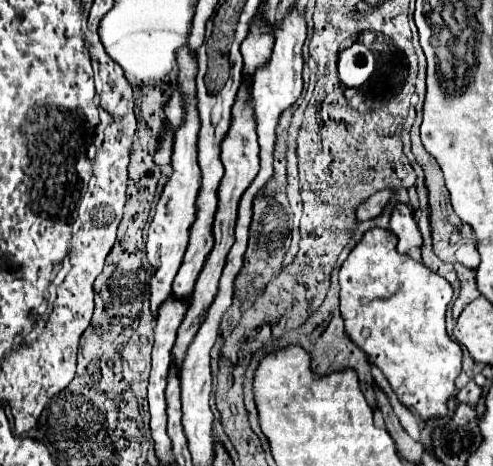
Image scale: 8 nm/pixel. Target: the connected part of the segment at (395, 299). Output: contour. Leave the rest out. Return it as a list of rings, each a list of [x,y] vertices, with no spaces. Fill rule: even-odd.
[[[406,204],[394,206],[390,230],[368,230],[364,238],[356,244],[356,248],[348,254],[346,262],[340,268],[340,312],[344,318],[346,336],[382,370],[396,398],[414,414],[418,414],[424,422],[428,422],[430,418],[448,416],[448,398],[456,392],[454,382],[462,370],[462,348],[446,334],[444,324],[446,306],[452,300],[452,286],[442,276],[430,272],[424,264],[412,260],[410,256],[398,256],[398,252],[410,254],[410,250],[422,248],[422,234],[416,226],[412,210]],[[362,330],[370,330],[368,338],[362,336]]]

